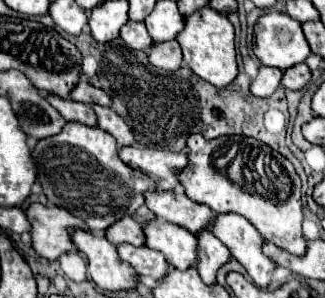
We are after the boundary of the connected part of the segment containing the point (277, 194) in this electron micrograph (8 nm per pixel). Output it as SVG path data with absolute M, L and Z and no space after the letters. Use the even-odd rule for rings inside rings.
M191 135L187 139L189 149L189 167L179 173L179 181L189 195L189 199L211 207L217 215L221 213L239 213L245 219L249 219L257 231L265 237L265 241L275 243L277 247L293 253L293 255L305 255L307 241L303 237L303 205L301 205L301 179L295 171L295 167L281 157L275 149L269 145L251 139L251 137L217 137L213 141L203 139L203 135Z

